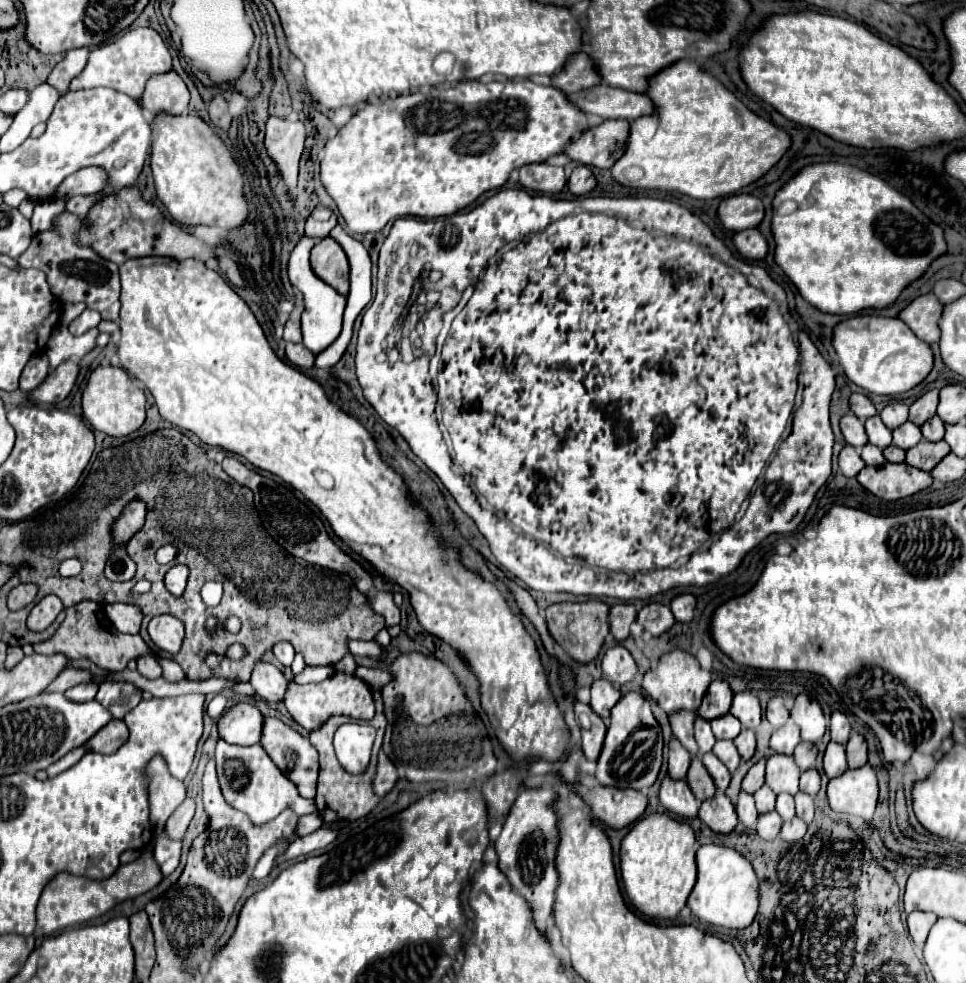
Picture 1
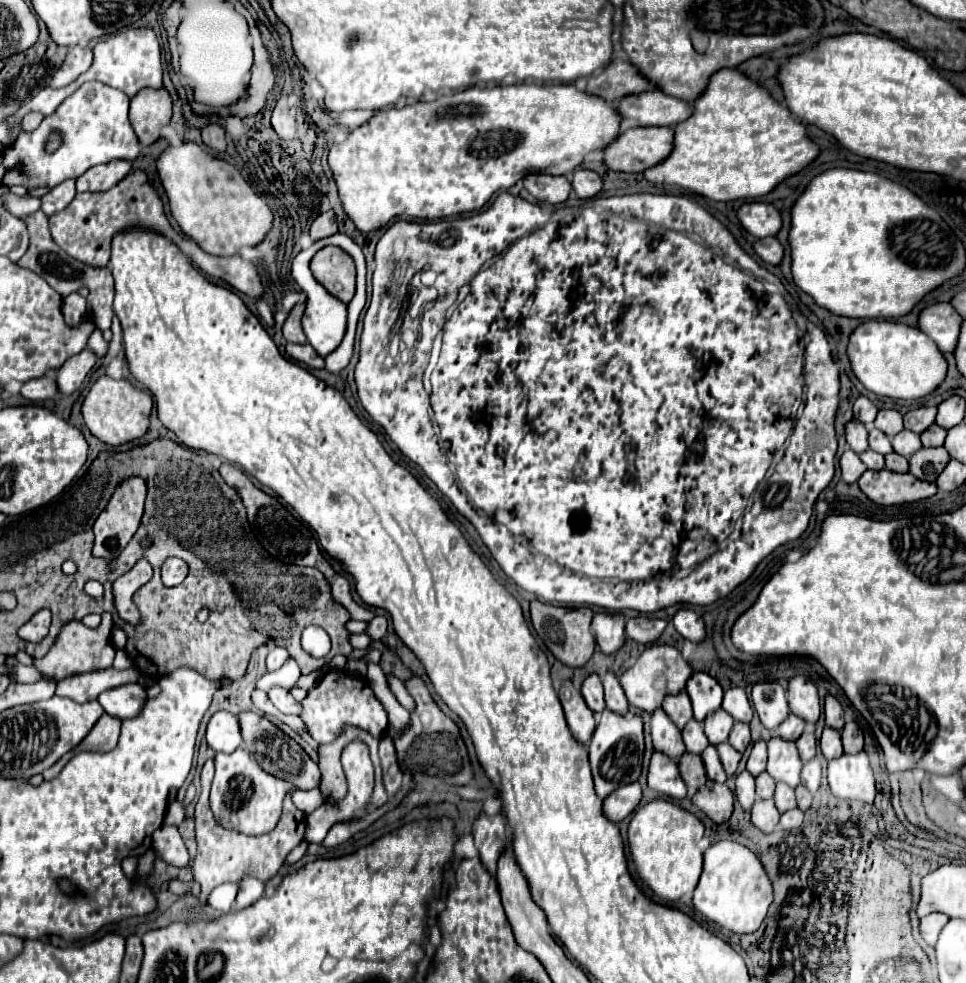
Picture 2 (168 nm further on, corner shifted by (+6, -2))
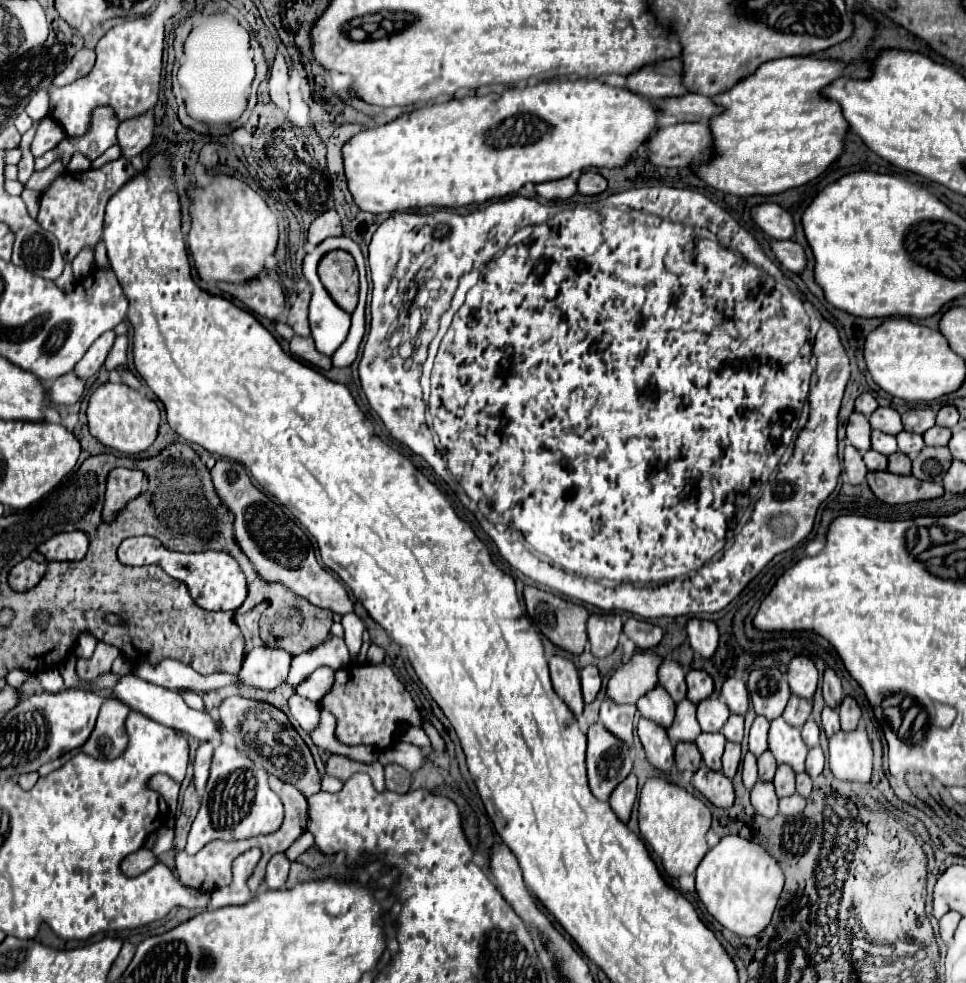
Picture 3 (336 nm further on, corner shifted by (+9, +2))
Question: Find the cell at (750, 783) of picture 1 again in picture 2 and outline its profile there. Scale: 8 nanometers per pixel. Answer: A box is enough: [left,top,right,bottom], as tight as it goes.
[746,740,766,776]

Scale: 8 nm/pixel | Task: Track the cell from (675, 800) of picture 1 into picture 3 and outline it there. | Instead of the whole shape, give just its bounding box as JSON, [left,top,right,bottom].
[639,718,673,774]

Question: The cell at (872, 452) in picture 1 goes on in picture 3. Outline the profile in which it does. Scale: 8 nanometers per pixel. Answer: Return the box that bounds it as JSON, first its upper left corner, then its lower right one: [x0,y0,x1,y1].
[863,450,887,470]

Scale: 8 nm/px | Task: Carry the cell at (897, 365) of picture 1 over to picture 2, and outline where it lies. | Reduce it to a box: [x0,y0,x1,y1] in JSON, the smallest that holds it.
[848,320,948,400]

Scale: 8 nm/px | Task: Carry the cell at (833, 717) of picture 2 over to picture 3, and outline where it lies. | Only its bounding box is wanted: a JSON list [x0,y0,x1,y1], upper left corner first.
[823,670,841,708]

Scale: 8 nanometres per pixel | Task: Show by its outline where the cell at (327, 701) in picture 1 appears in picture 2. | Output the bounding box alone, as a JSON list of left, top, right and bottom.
[302,670,388,744]

